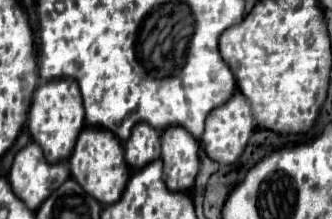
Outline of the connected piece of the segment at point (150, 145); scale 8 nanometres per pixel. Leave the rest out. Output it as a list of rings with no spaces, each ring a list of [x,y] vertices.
[[[141,121],[141,125],[133,127],[129,141],[125,141],[125,161],[131,167],[139,169],[155,161],[159,155],[161,155],[161,131]]]

